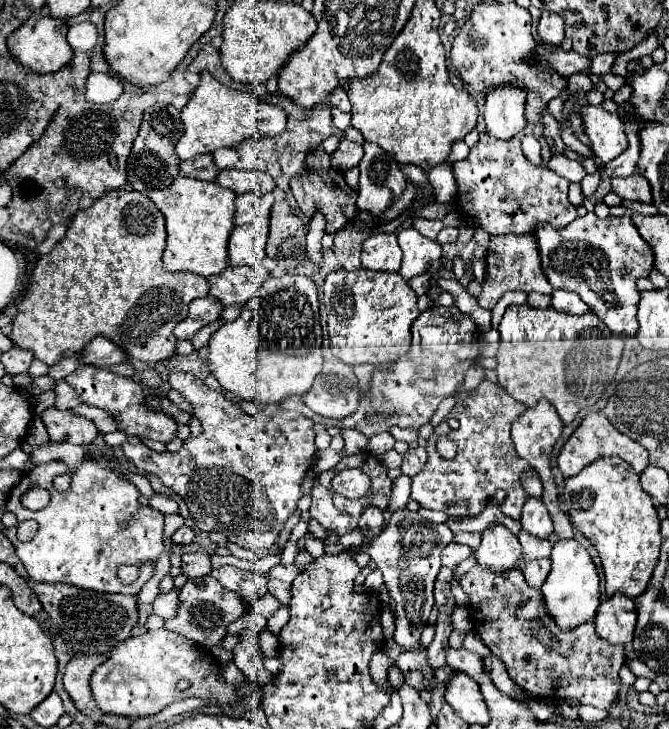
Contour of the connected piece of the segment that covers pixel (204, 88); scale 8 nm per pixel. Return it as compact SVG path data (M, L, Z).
M201 72L201 84L193 92L187 106L181 110L185 132L175 146L179 160L193 160L199 154L211 154L217 148L237 146L249 138L261 138L265 134L281 134L285 130L287 116L281 106L273 106L253 98L247 92L237 92L217 82L209 72Z

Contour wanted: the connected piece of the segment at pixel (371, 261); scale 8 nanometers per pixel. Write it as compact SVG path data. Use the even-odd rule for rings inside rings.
M371 234L361 244L361 266L367 270L399 272L401 248L395 234Z

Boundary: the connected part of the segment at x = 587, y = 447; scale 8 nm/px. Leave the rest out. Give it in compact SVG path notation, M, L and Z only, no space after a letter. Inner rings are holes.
M589 412L585 416L585 420L581 422L581 426L573 432L573 436L565 442L565 446L561 448L559 456L557 456L557 466L561 470L561 474L565 478L571 478L575 474L579 474L585 466L589 466L591 462L595 462L597 458L603 458L603 456L619 456L623 458L625 462L629 462L637 474L641 474L647 466L649 466L649 454L647 450L633 442L629 436L621 434L607 418L603 412Z

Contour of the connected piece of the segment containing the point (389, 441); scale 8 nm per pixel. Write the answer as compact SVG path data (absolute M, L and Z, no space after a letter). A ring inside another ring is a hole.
M377 434L375 438L369 438L369 444L367 444L367 450L375 456L391 450L395 444L395 438L391 434Z

